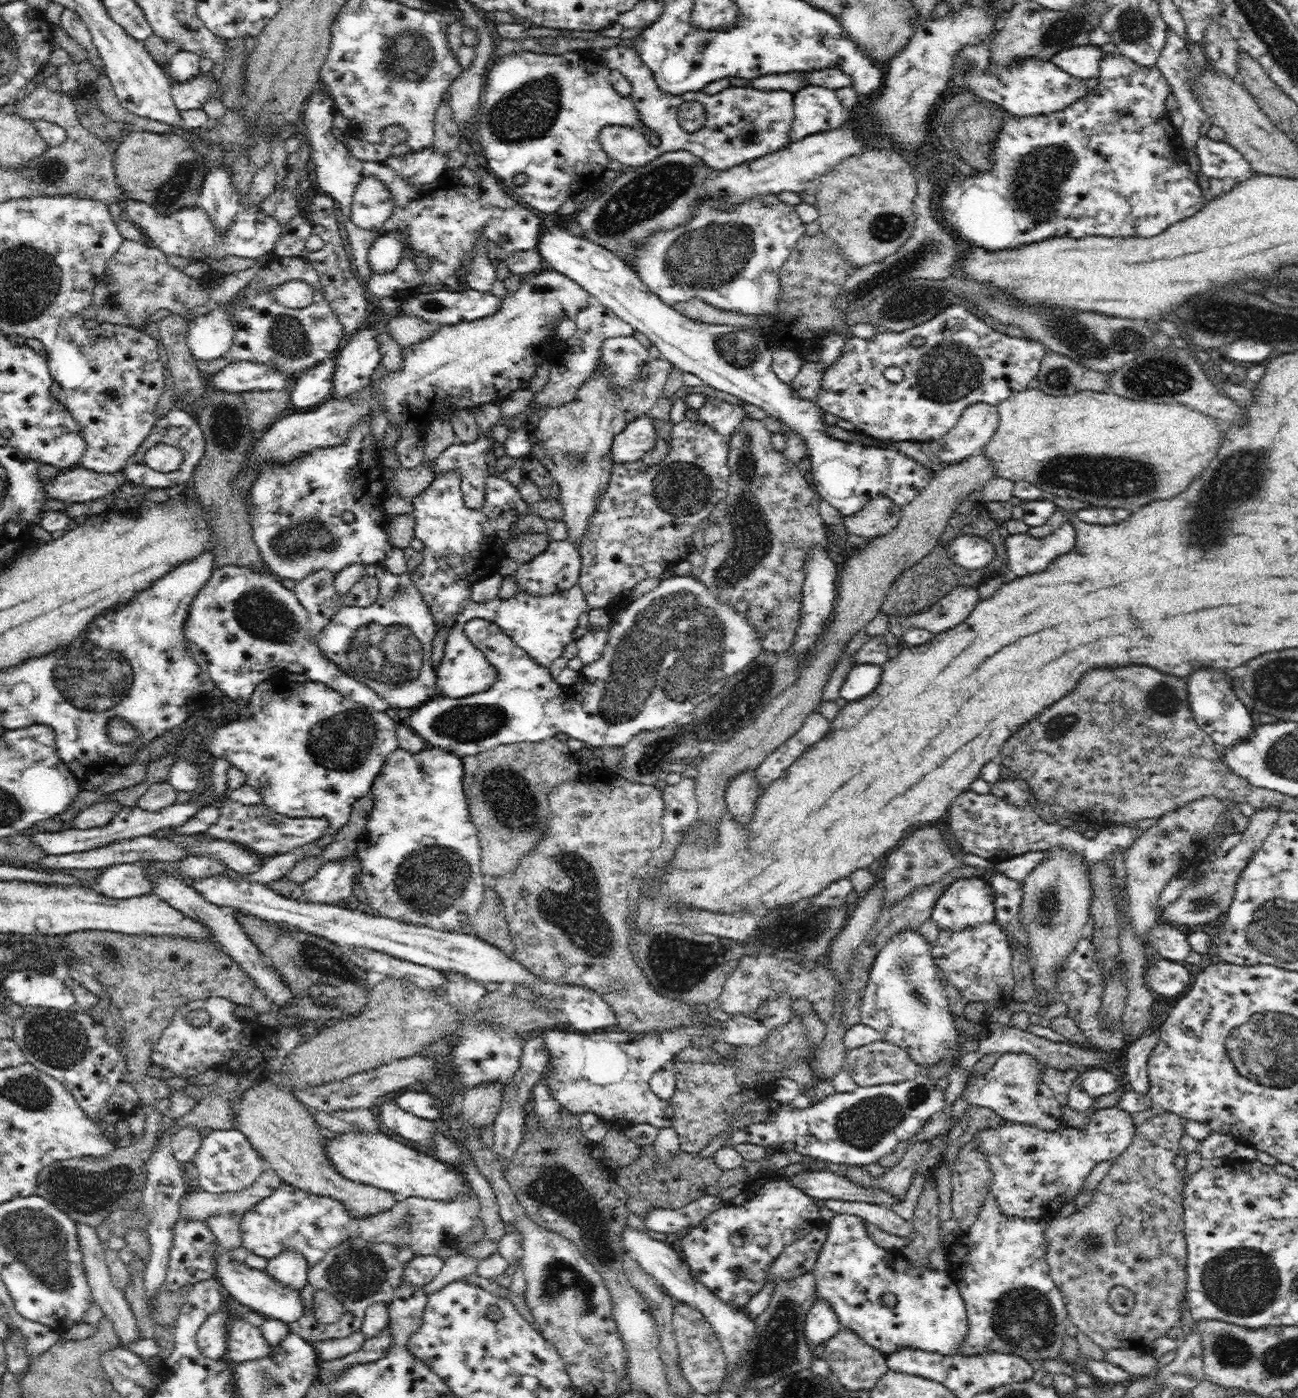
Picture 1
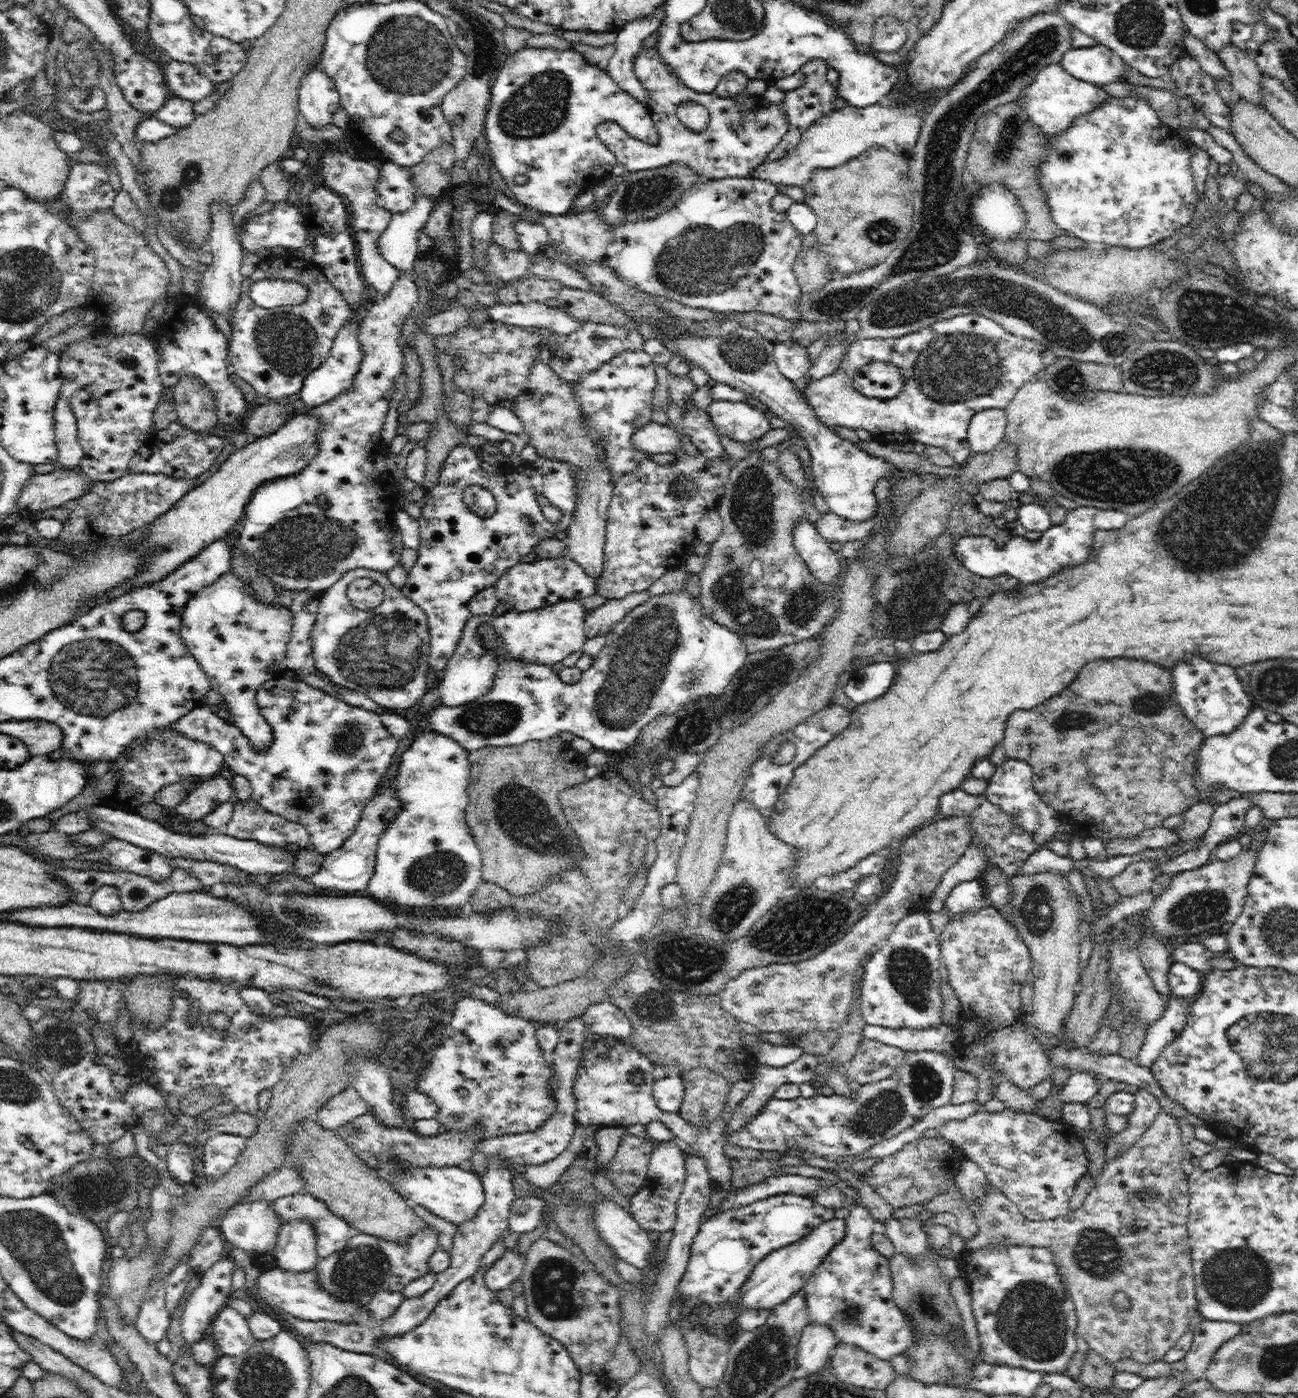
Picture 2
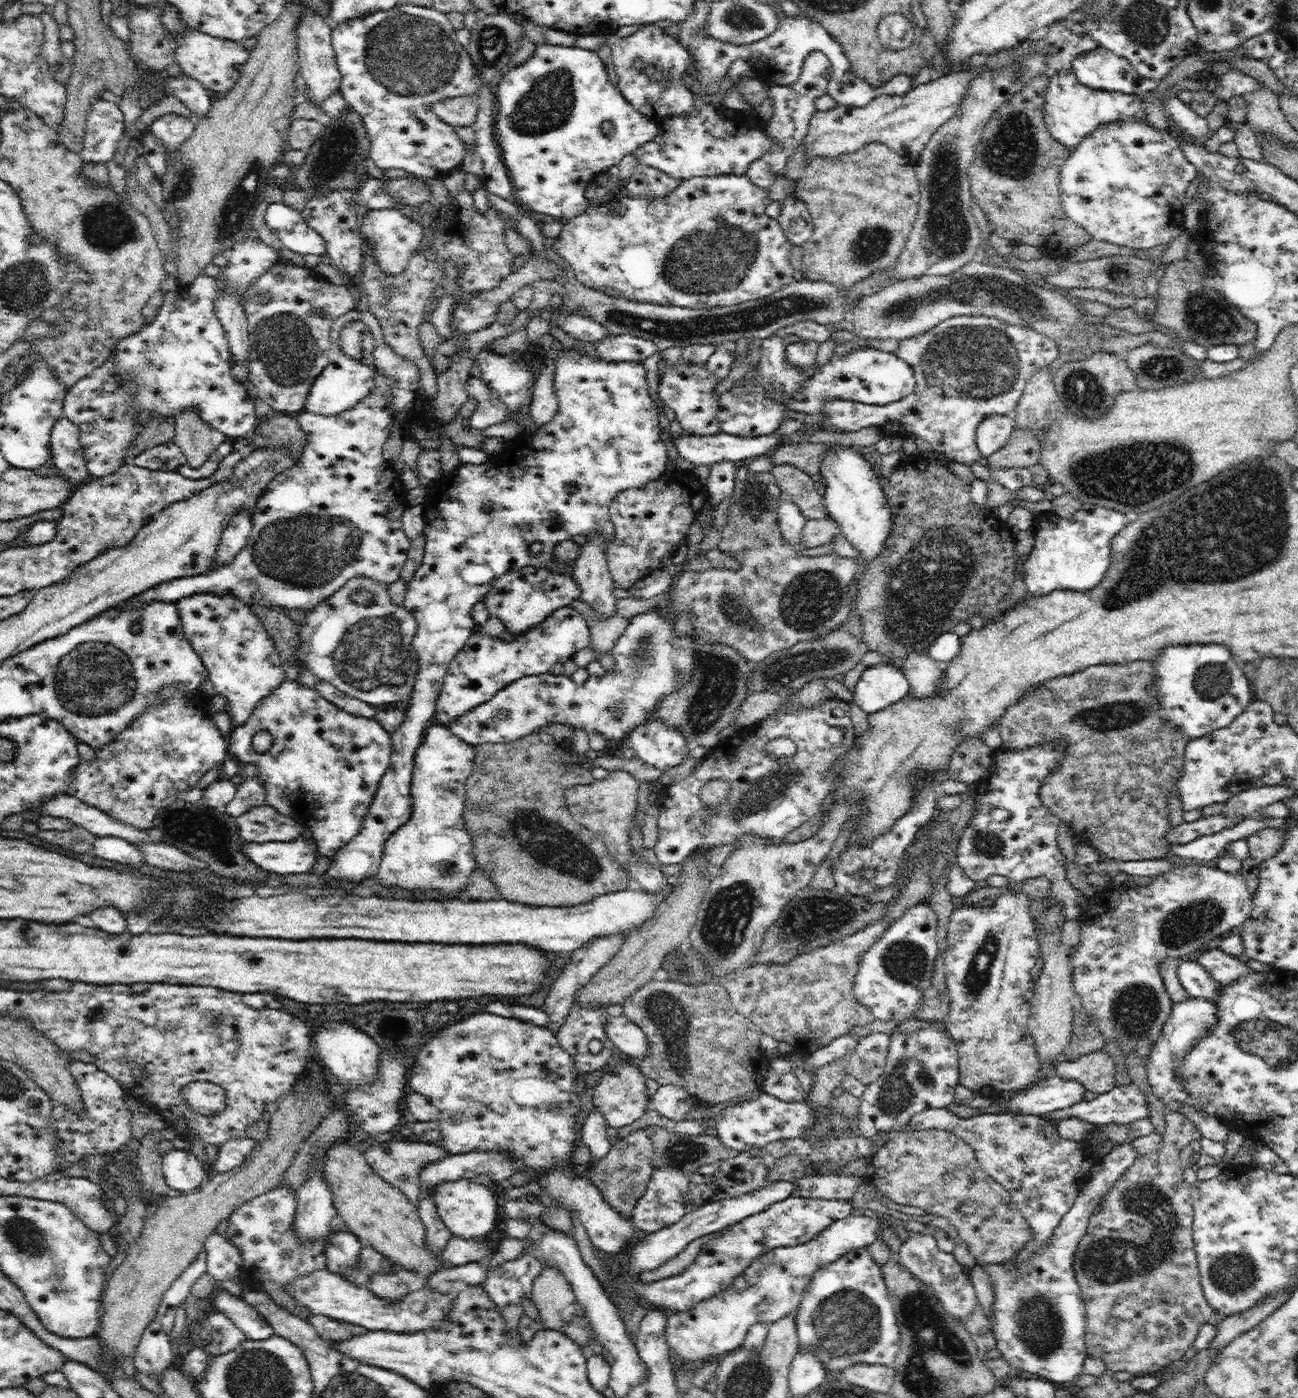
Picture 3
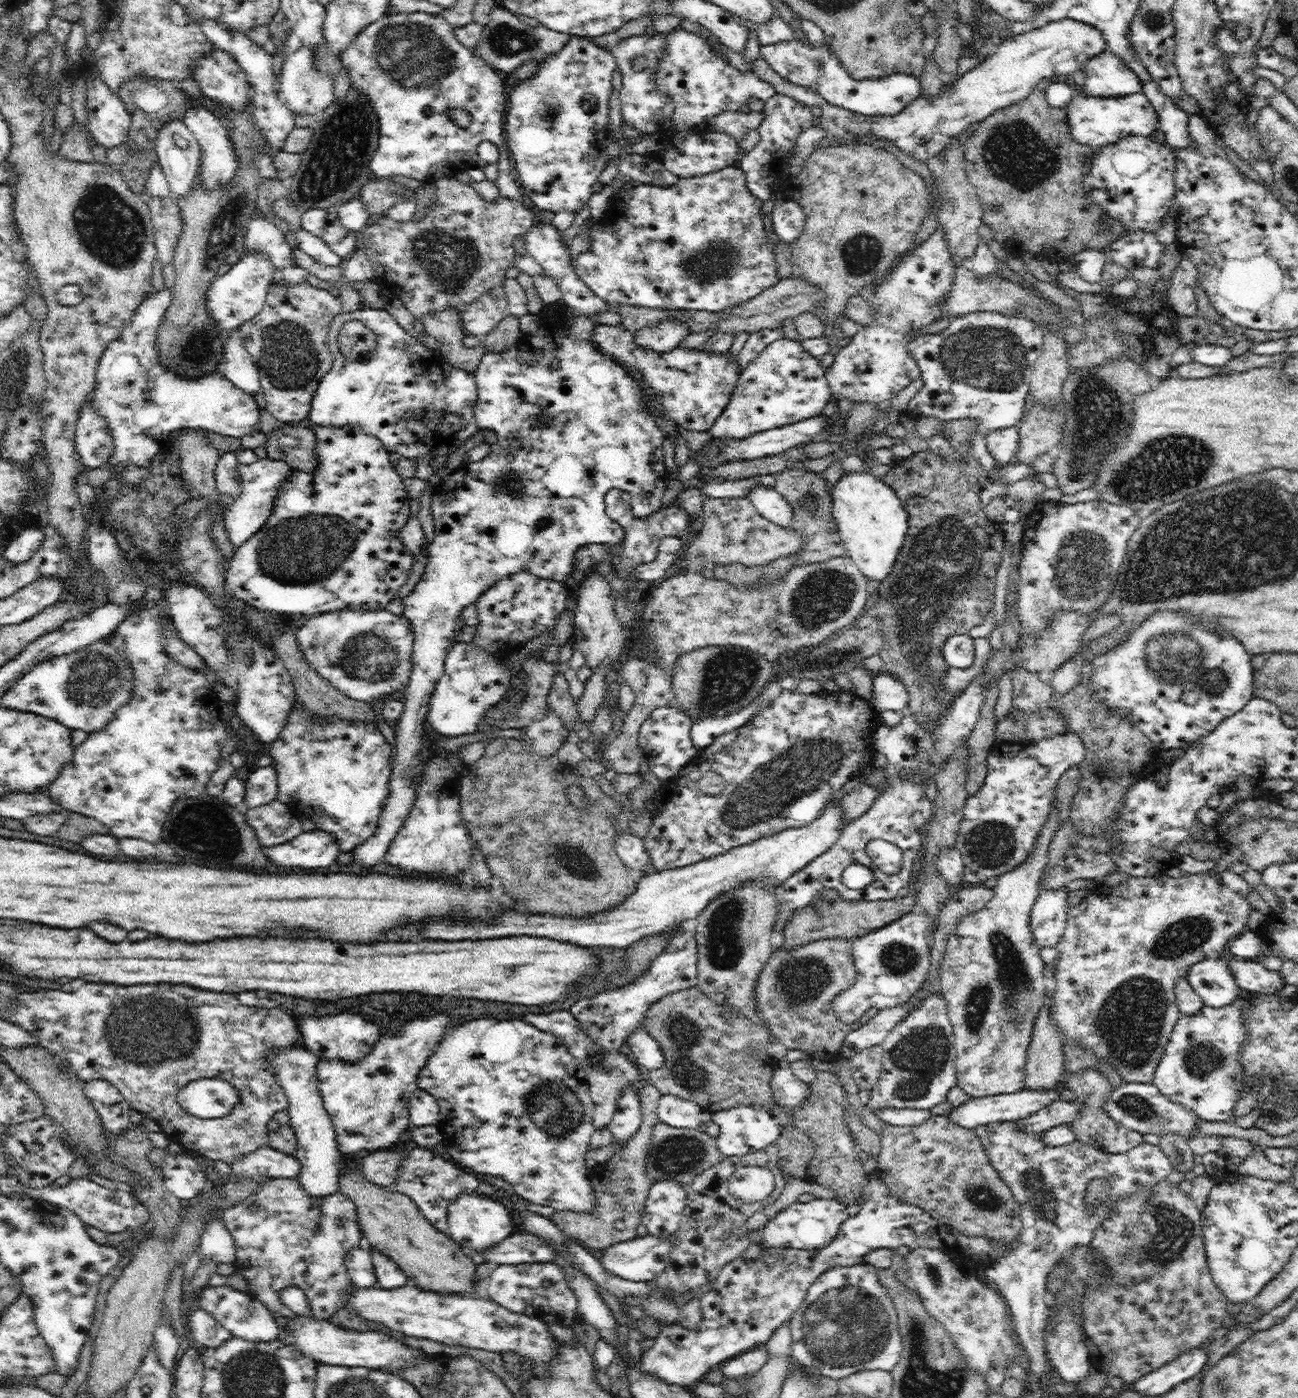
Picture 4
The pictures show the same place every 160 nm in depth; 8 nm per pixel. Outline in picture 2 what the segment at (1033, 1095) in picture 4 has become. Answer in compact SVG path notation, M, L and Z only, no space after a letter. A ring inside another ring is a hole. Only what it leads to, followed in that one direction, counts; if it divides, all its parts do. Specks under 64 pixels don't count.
M1088 1072L1072 1073L1068 1082L1057 1091L1062 1103L1082 1103L1088 1101L1100 1090L1101 1080Z

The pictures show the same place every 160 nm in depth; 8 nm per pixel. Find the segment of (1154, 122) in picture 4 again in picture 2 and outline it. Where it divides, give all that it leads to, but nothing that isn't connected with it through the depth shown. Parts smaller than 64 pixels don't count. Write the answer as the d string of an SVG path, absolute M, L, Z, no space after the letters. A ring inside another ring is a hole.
M1050 64L1034 76L1034 80L1017 97L1019 106L1028 114L1031 122L1041 128L1045 135L1056 137L1066 133L1074 119L1093 112L1107 100L1107 92L1100 85L1072 76L1060 64Z

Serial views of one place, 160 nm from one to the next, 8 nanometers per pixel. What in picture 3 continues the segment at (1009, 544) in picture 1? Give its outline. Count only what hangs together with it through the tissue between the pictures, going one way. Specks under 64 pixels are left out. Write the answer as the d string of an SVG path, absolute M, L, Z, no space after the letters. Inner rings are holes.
M1082 503L1069 519L1050 510L1034 514L1033 522L1035 543L1022 562L1022 573L1026 589L1036 598L1054 590L1086 592L1098 586L1110 566L1112 538L1128 523L1125 513L1090 503Z

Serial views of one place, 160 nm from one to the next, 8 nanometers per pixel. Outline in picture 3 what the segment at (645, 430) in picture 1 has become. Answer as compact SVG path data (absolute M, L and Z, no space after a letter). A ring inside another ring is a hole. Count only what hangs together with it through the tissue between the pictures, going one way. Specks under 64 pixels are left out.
M774 431L764 436L734 436L725 432L713 435L686 435L671 438L679 456L691 464L714 464L729 460L730 462L749 462L755 457L769 455L782 438Z

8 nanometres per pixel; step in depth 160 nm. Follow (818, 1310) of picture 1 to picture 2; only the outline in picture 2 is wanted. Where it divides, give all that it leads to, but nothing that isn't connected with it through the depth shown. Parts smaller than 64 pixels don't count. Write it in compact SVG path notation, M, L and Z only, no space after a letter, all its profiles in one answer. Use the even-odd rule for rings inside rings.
M808 1324L802 1331L796 1362L799 1374L816 1374L824 1364L829 1366L831 1351L838 1346L838 1339L825 1324Z

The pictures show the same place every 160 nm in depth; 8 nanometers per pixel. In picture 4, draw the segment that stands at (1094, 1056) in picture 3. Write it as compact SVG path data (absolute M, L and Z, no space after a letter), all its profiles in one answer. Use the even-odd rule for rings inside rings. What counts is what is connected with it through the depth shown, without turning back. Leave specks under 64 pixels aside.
M1097 1067L1088 1068L1083 1072L1072 1075L1067 1074L1063 1078L1063 1084L1074 1093L1076 1105L1082 1105L1079 1117L1071 1123L1078 1141L1110 1154L1128 1152L1134 1146L1144 1143L1144 1135L1136 1131L1130 1131L1109 1118L1105 1105L1106 1101L1110 1099L1113 1089L1108 1082L1108 1078Z

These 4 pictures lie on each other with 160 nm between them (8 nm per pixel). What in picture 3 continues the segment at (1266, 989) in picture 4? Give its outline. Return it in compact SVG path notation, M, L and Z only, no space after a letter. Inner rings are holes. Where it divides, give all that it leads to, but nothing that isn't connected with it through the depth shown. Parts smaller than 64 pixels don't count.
M1220 948L1200 952L1196 961L1223 986L1251 972L1244 957L1228 954Z

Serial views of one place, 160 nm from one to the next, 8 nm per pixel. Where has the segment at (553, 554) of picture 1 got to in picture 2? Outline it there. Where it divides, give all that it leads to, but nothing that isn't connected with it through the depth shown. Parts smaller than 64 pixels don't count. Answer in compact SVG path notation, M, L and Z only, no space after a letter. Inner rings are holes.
M564 552L558 558L543 558L531 563L518 563L508 568L496 582L496 597L506 604L508 611L536 611L558 602L574 600L584 601L584 598L596 595L595 579L586 575L585 570L574 562L574 559Z

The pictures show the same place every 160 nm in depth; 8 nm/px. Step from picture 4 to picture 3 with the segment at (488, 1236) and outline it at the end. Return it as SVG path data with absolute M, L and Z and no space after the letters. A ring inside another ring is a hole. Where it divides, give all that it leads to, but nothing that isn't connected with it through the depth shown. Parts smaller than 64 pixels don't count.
M468 1178L446 1180L430 1189L429 1194L433 1196L438 1214L454 1237L470 1240L478 1236L486 1236L498 1225L496 1216L499 1215L501 1204L497 1201L494 1189Z

